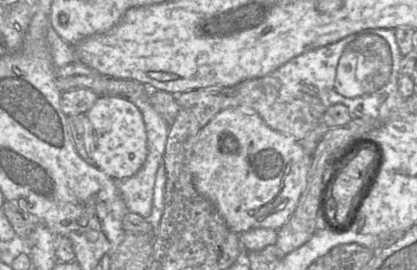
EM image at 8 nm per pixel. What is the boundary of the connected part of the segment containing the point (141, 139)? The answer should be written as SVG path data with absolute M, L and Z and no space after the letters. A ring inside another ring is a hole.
M98 96L86 112L85 149L94 165L114 180L133 177L148 154L147 134L140 110L120 96Z

